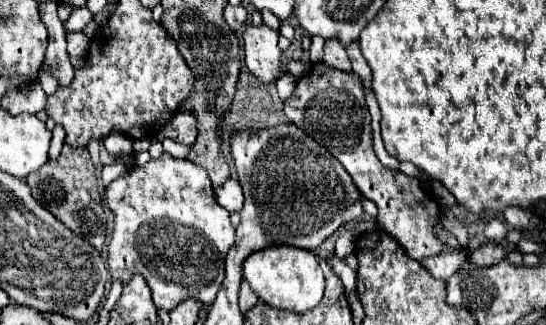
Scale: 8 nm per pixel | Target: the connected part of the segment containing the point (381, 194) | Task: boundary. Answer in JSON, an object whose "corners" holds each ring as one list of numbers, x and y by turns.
{"corners":[[324,63,312,65,310,71,298,79,294,93,284,101,284,113,290,123,298,125,306,135,314,137,320,145,334,153,350,177,354,177,360,193,378,205,380,227,398,239,408,257,422,259,442,251,442,241,432,233,432,225,440,211,438,205,426,207,424,203,428,195,420,187,420,181,384,167,374,153,370,113,364,103,362,81,356,73,344,73]]}

